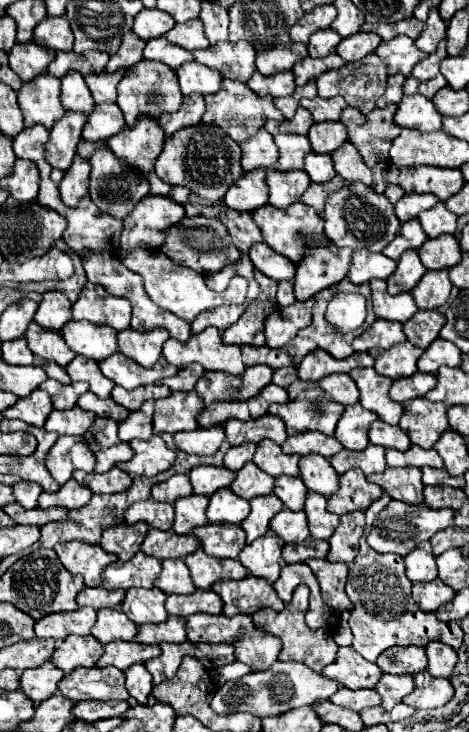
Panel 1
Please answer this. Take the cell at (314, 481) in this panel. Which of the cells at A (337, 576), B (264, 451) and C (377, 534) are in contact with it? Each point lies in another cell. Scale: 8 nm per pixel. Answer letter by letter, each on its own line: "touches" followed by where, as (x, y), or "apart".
A: apart
B: touches (298, 466)
C: apart

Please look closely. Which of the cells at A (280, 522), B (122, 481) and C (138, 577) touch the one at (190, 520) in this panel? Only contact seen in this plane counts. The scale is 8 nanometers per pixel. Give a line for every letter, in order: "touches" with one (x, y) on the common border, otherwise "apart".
A: apart
B: apart
C: apart

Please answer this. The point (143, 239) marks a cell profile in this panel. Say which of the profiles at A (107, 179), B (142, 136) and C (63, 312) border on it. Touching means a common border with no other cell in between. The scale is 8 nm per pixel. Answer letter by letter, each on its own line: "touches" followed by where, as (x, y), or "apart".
A: touches (135, 205)
B: touches (159, 194)
C: apart

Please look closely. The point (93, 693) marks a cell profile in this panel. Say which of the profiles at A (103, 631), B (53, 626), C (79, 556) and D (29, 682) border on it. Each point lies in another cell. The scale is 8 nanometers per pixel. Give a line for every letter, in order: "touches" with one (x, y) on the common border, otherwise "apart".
A: apart
B: apart
C: apart
D: touches (59, 682)

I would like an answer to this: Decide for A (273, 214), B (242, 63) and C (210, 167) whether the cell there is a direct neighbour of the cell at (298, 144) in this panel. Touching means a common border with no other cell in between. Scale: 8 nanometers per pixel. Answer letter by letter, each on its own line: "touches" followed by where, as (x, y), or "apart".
A: apart
B: apart
C: apart

